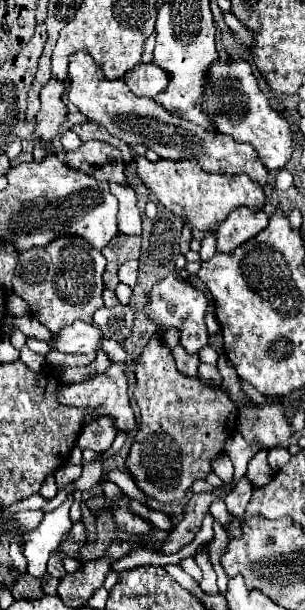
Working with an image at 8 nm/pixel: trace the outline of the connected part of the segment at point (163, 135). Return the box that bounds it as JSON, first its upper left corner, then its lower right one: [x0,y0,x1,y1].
[68,51,268,187]

